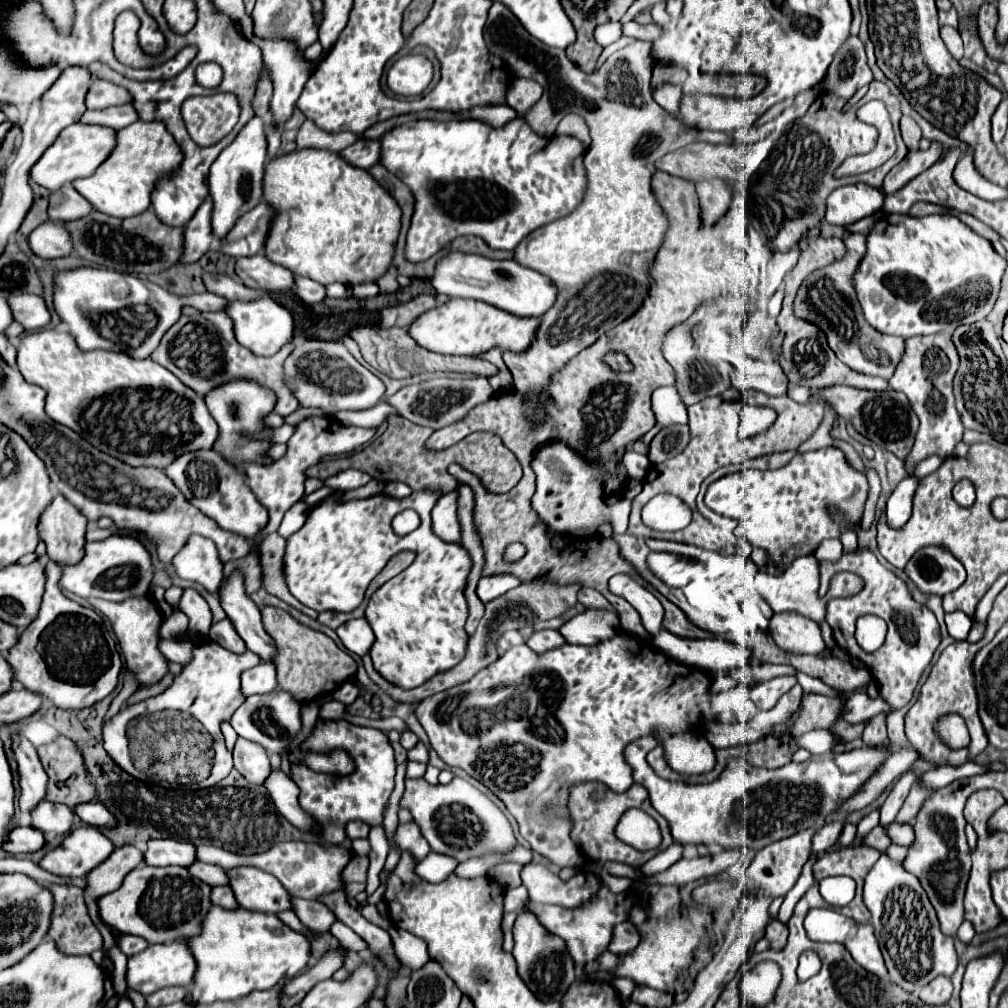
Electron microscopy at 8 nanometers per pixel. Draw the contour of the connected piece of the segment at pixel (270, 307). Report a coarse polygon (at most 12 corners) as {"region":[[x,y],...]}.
{"region":[[268,296],[232,302],[236,340],[274,356],[294,336],[294,316]]}

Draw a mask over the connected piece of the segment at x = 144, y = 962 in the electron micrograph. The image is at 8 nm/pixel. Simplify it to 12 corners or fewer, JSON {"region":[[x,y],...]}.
{"region":[[186,942],[128,958],[128,988],[144,996],[194,982]]}

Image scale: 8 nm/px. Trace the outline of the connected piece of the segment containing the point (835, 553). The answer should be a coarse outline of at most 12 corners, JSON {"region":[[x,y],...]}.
{"region":[[824,540],[814,556],[838,562],[844,548],[840,540]]}

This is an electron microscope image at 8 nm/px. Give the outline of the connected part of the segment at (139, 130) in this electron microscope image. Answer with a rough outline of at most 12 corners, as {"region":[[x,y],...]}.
{"region":[[162,122],[120,130],[74,188],[108,216],[148,210],[184,154]]}

